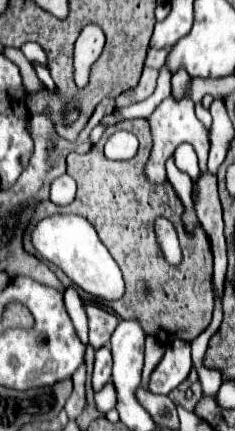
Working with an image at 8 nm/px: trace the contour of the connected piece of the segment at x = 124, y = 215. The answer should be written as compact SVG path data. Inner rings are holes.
M124 120L118 124L122 124L119 130L133 132L139 138L139 152L127 162L107 160L103 150L93 150L93 154L87 156L69 154L67 174L77 182L77 198L67 206L51 206L51 202L43 202L37 206L33 220L43 220L53 214L79 214L87 218L119 264L127 288L125 296L117 304L107 302L107 306L123 320L137 320L143 332L157 338L163 346L173 340L191 342L209 326L213 312L213 290L209 282L213 272L213 254L209 238L201 226L193 232L185 230L185 206L167 180L159 186L149 184L149 178L145 176L145 164L153 146L149 122L147 128L141 128L141 120ZM159 216L173 222L179 234L183 260L177 266L165 260L157 242L155 220Z

